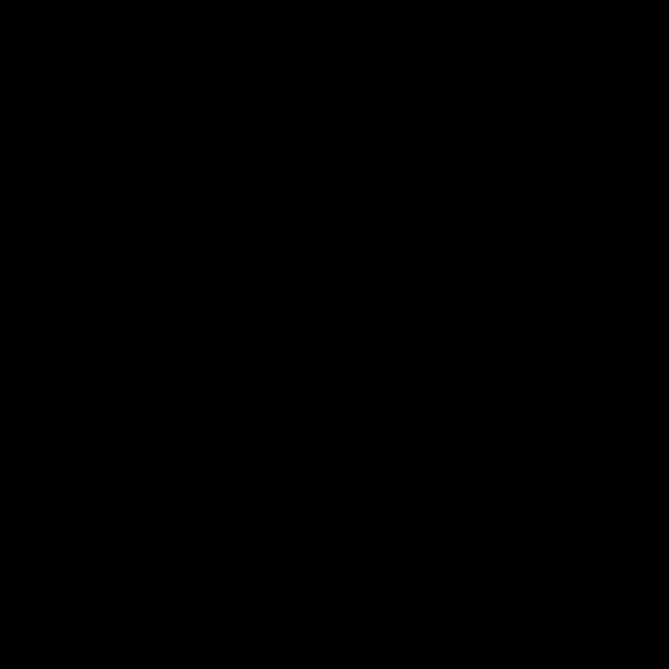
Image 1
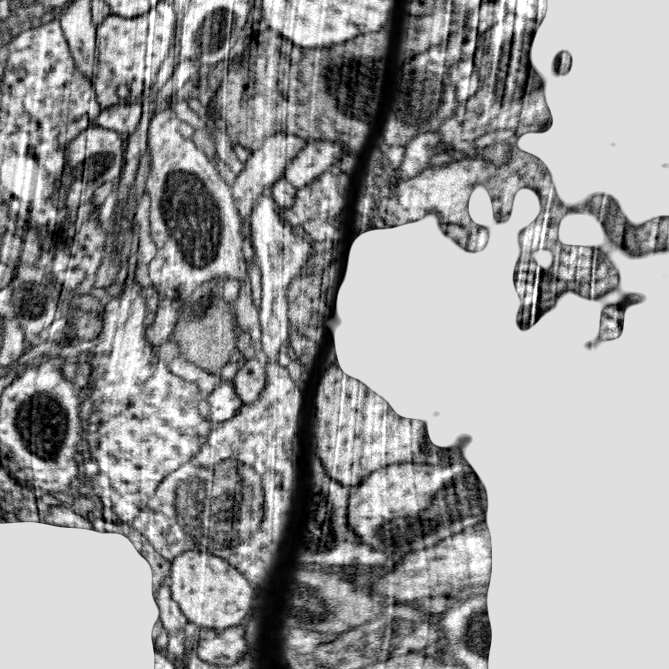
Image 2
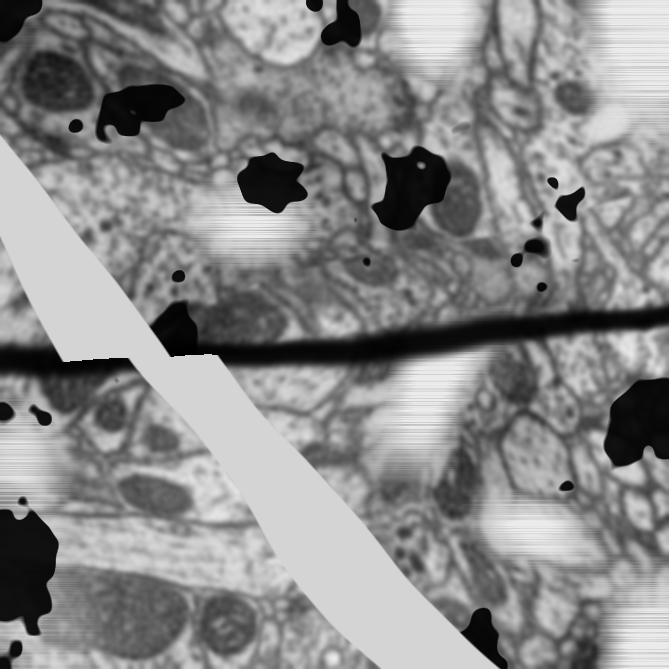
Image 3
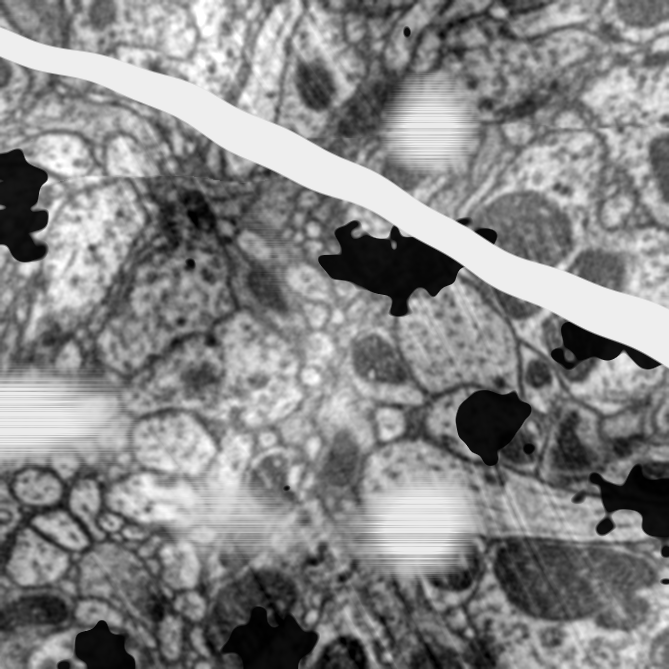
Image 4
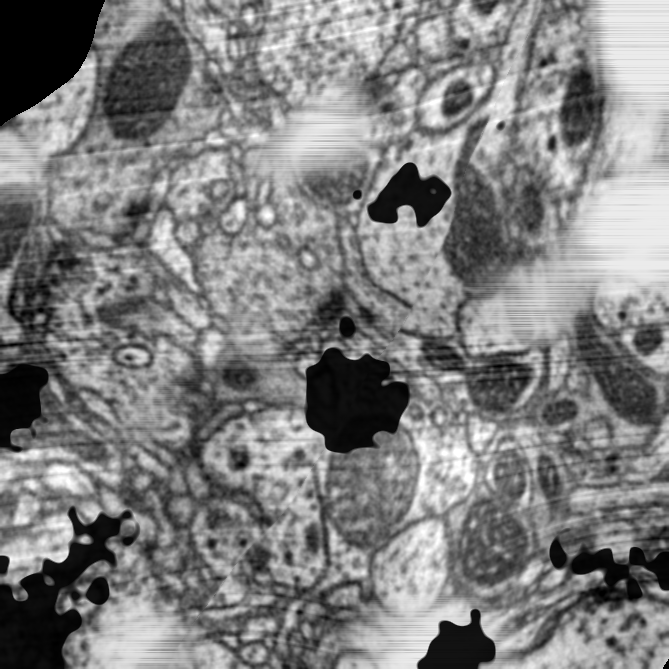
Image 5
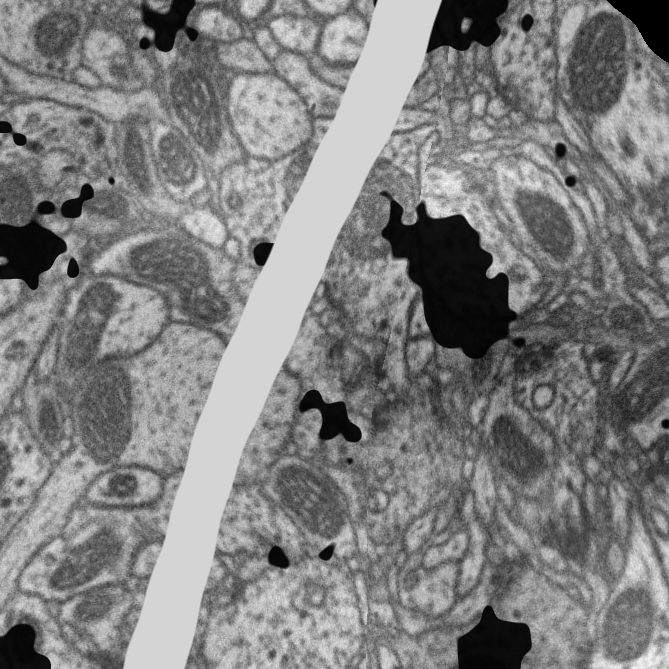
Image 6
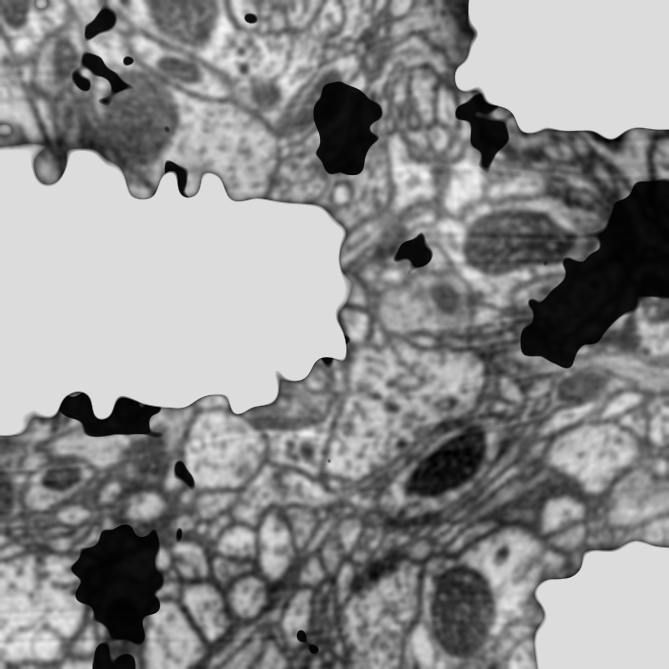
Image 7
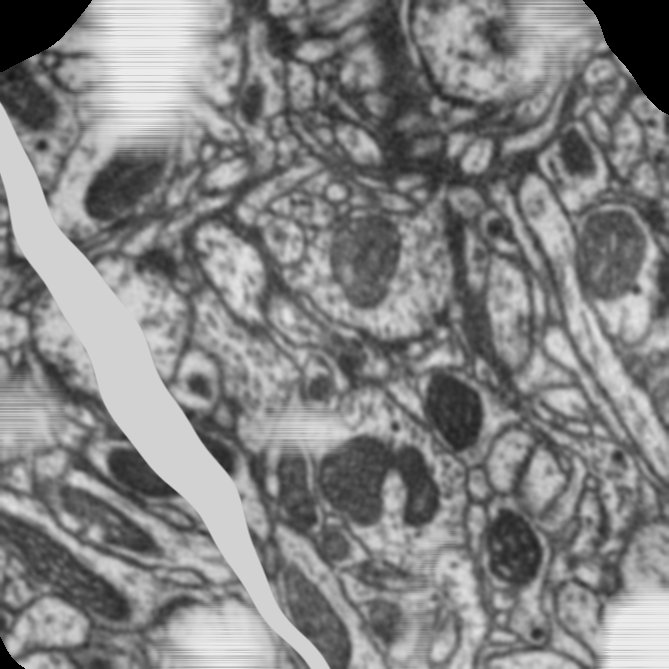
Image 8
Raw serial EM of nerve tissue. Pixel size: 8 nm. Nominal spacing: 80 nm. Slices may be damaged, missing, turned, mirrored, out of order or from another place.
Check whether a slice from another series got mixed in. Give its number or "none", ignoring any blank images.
8

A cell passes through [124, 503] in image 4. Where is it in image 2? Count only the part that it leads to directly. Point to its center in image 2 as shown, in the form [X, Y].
[220, 647]

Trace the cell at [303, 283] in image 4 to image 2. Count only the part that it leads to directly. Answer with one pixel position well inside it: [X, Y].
[248, 385]

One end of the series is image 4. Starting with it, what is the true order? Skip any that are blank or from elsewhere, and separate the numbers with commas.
4, 3, 2, 7, 6, 5

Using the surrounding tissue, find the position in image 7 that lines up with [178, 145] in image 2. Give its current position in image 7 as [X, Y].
[579, 212]

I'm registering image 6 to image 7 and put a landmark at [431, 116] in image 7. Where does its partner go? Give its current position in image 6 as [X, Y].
[449, 564]

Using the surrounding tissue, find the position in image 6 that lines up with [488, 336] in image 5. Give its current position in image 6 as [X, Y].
[141, 307]

